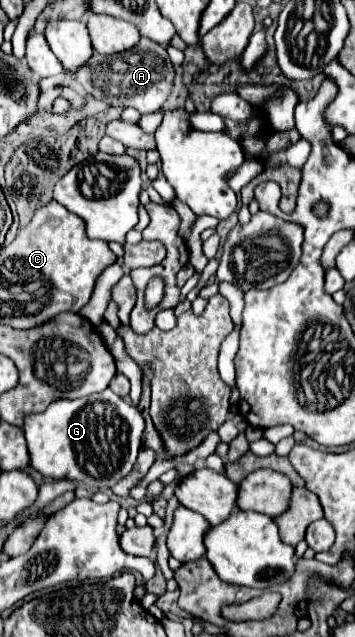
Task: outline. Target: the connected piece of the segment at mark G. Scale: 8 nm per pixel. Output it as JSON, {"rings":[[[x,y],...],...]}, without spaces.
{"rings":[[[106,388],[86,398],[56,400],[44,412],[26,416],[22,430],[34,470],[54,480],[68,478],[92,488],[108,488],[132,470],[142,446],[144,418],[136,406]]]}

